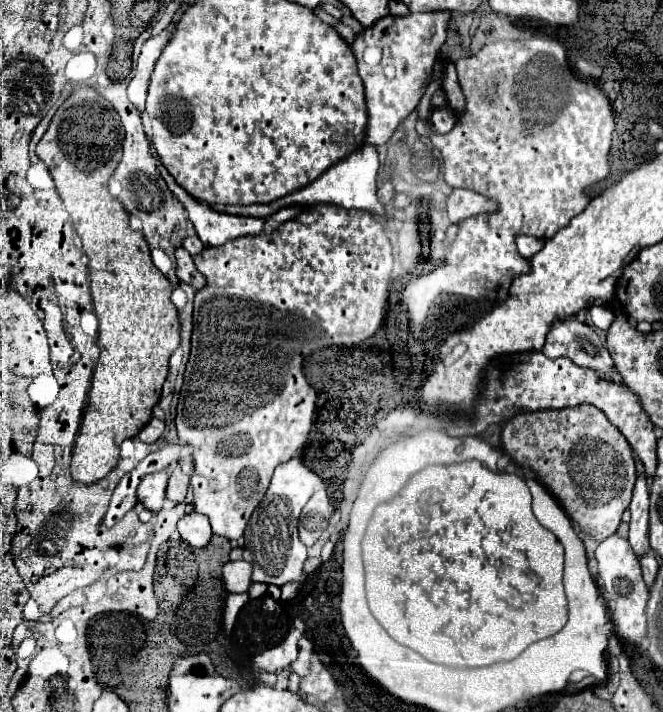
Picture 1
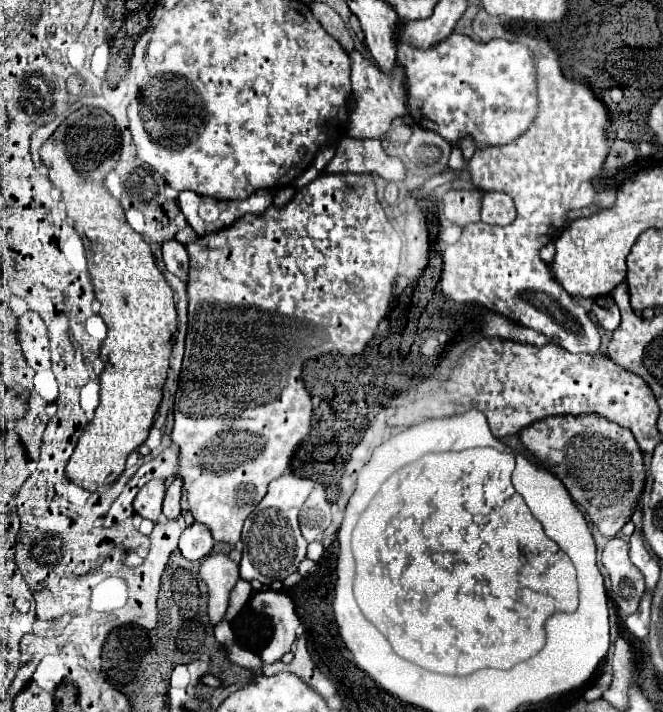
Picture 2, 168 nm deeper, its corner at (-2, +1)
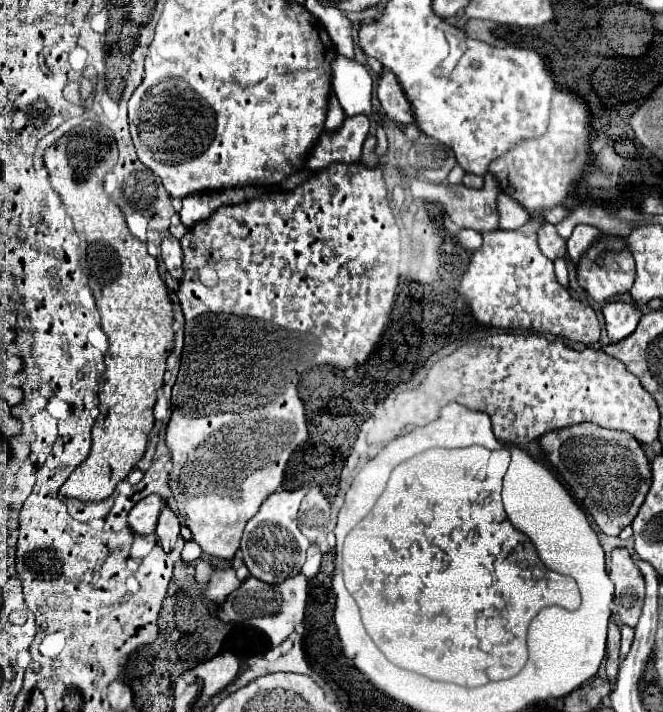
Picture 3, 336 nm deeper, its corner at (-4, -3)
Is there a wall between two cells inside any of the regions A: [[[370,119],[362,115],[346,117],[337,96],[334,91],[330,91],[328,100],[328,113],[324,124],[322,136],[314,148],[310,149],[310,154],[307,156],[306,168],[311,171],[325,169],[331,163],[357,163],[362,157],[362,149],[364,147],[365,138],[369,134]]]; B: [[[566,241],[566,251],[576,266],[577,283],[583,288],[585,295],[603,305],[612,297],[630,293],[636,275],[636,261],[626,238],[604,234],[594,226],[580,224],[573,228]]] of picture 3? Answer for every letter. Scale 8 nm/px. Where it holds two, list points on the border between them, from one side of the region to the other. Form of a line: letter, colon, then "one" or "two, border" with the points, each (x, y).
A: two, border (345, 115), (341, 124), (335, 130), (324, 130)
B: two, border (601, 233), (586, 249), (575, 264)

